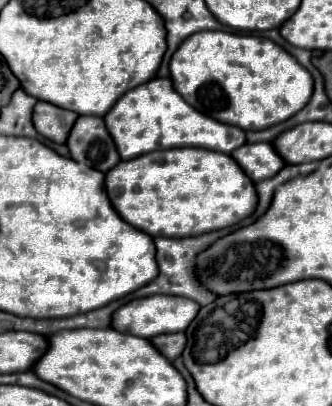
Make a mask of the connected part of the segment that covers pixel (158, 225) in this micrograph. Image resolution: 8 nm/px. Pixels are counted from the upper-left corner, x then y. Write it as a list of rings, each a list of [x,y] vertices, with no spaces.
[[[183,147],[121,161],[105,175],[105,191],[123,221],[151,237],[187,237],[237,225],[255,211],[257,191],[231,155]]]

